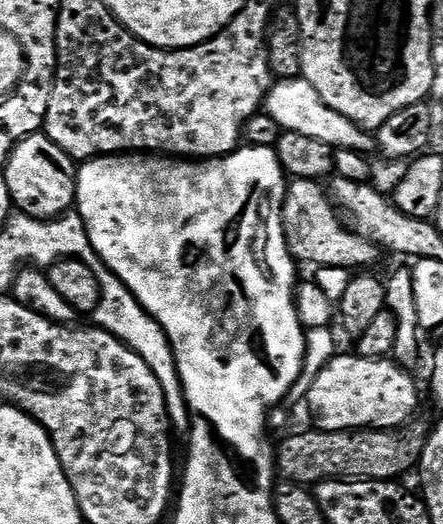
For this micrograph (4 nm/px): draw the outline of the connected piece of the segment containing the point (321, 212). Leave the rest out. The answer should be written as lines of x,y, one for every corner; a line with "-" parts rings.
294,179
287,184
282,222
290,253
298,263
307,261
313,267
344,267
358,271
361,265
372,264
380,254
379,246
355,233
343,220
331,194
317,181

